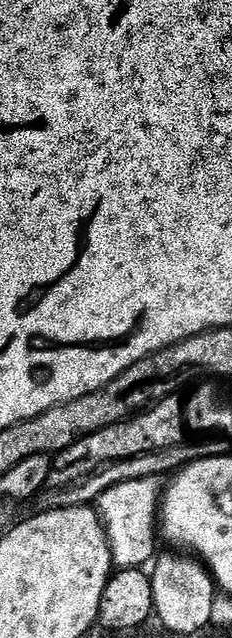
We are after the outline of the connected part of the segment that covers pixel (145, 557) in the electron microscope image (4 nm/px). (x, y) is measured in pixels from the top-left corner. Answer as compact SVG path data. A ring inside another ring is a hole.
M149 477L148 479L132 479L128 483L120 483L116 487L108 487L108 491L104 491L100 496L98 496L96 502L96 512L102 519L102 526L106 529L106 538L110 544L110 556L112 558L113 564L117 566L118 569L142 569L143 567L149 566L151 564L152 558L155 556L154 553L154 533L156 537L156 526L160 521L160 502L164 492L164 485L159 478Z

